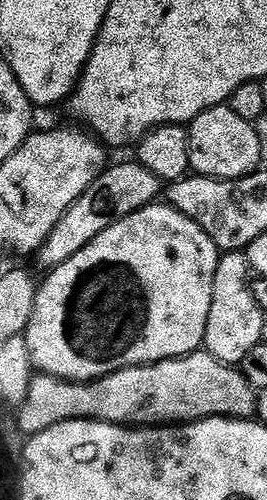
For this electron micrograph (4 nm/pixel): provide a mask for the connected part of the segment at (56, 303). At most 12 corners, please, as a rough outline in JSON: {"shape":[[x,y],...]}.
{"shape":[[163,201],[46,272],[34,370],[203,347],[220,254]]}

